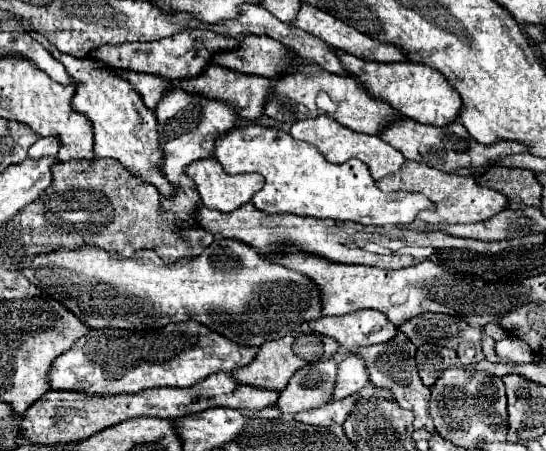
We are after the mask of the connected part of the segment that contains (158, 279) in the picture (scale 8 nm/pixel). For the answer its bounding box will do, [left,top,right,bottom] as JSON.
[22,238,322,346]

